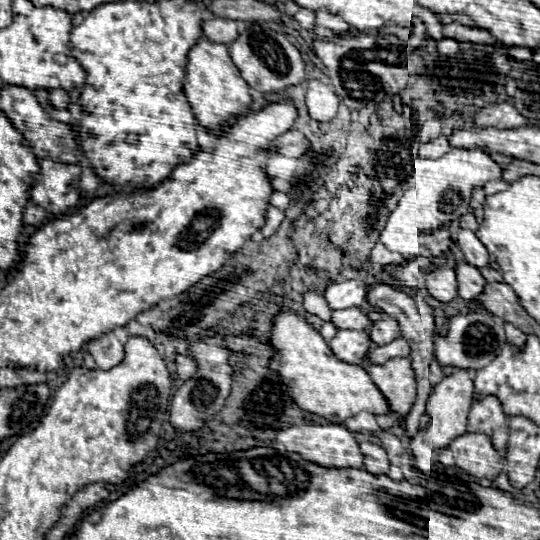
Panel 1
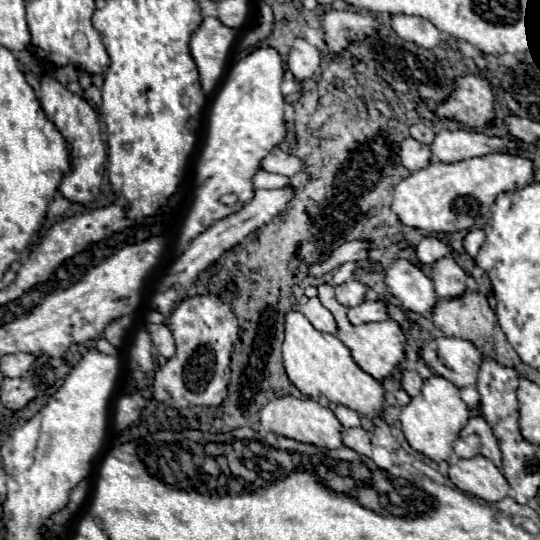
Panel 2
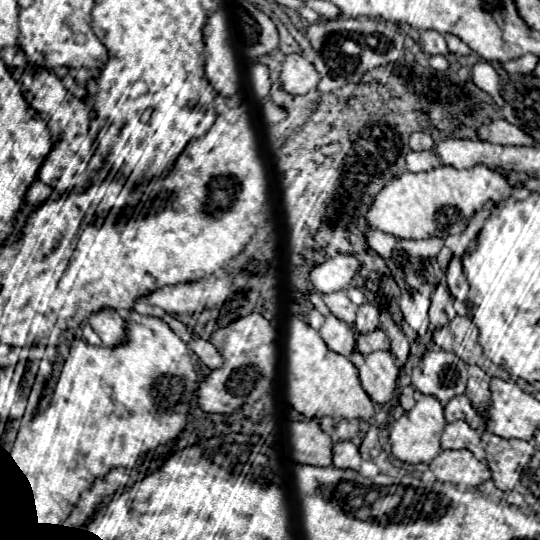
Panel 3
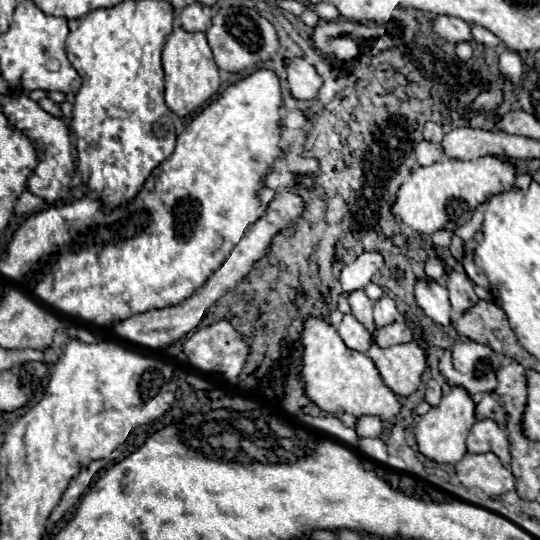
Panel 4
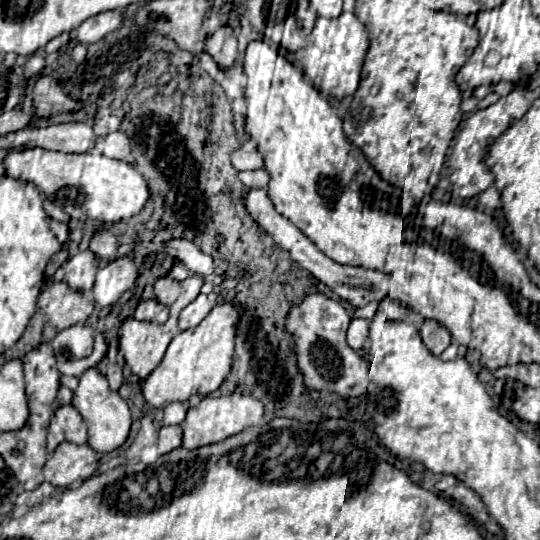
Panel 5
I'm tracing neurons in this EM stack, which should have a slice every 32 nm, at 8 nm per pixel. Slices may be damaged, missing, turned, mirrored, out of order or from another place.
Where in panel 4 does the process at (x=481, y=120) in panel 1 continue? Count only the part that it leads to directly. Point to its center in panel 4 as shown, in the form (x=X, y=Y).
(x=512, y=123)

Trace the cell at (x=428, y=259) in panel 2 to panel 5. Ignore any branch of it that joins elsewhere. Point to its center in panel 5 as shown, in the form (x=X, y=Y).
(x=103, y=244)

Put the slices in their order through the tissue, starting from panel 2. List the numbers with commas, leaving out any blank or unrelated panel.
2, 5, 4, 3, 1

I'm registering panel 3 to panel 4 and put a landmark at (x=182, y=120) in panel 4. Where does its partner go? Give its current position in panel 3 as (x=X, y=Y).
(x=226, y=96)

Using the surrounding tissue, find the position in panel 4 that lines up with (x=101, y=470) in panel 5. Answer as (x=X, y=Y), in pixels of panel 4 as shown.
(x=452, y=478)

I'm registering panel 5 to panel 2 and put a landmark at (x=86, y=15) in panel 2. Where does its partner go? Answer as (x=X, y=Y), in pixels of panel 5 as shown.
(x=486, y=33)

